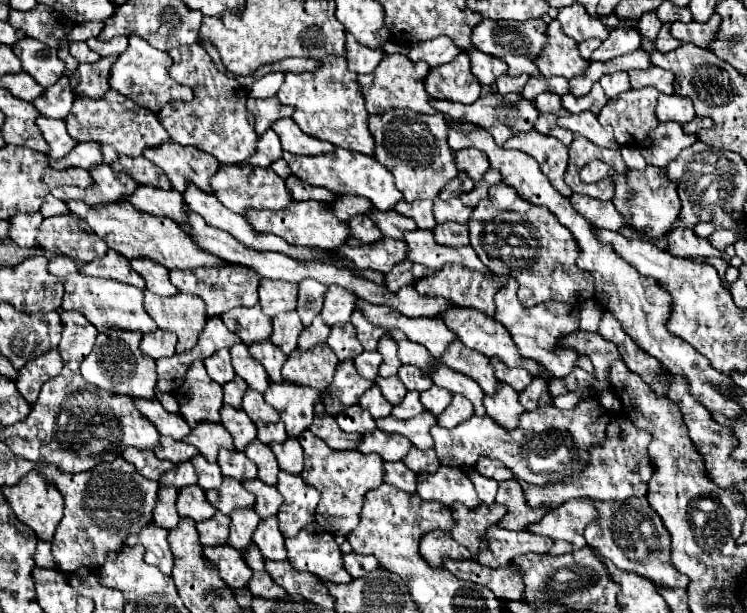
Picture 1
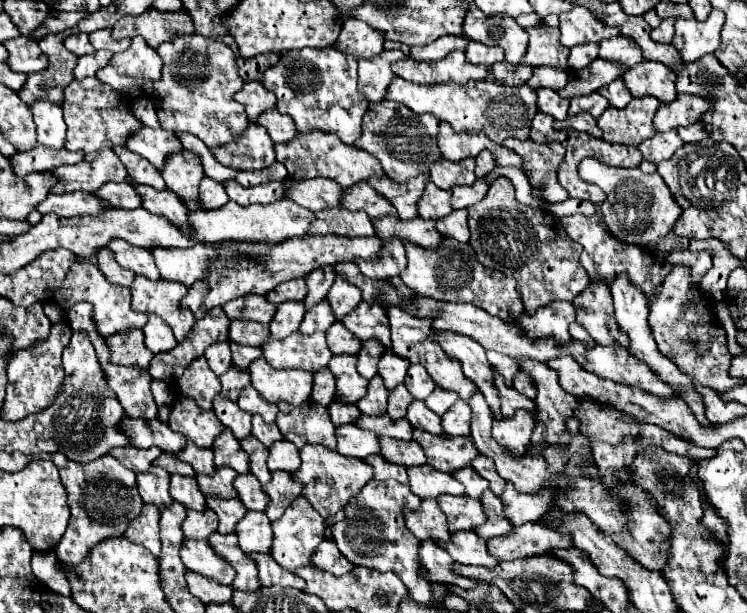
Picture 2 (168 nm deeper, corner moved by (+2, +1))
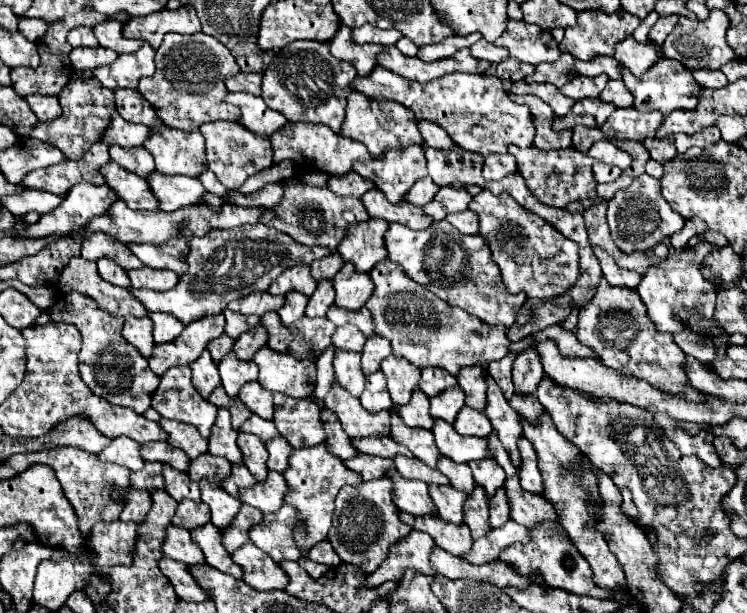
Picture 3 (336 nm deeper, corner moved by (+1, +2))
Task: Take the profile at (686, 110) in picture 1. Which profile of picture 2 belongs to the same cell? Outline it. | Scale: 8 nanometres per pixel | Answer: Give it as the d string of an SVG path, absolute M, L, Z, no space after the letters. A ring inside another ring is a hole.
M679 95L671 103L661 103L655 113L655 129L669 131L683 125L693 125L701 119L701 115L709 109L709 101L697 95Z

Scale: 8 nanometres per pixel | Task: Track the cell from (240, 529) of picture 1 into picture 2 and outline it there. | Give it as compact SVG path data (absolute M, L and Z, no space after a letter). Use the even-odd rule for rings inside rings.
M209 497L207 499L207 505L209 509L213 509L219 517L219 533L221 535L227 535L227 533L235 533L235 527L237 523L241 521L241 517L245 517L247 509L245 505L241 505L239 499L219 499L219 497Z

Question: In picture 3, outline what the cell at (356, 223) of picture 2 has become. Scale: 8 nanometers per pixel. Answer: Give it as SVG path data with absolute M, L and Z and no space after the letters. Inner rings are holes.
M290 178L288 182L284 180L282 184L284 184L282 200L274 208L264 212L260 216L260 222L270 228L276 228L280 232L286 232L288 236L292 236L300 244L324 246L324 248L334 250L338 246L338 242L344 238L344 230L348 224L362 222L362 220L370 218L364 204L358 198L352 198L352 196L340 198L340 196L334 196L334 192L330 192L328 188L304 186L296 178ZM320 214L322 214L322 224L320 224ZM318 230L332 230L332 232L318 234Z

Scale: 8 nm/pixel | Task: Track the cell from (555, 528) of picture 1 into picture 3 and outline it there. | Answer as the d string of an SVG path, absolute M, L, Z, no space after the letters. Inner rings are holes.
M508 520L504 526L488 530L486 536L474 540L472 548L462 556L470 564L488 564L490 560L498 560L498 552L508 548L514 542L526 542L528 530L520 524L514 524L514 520Z

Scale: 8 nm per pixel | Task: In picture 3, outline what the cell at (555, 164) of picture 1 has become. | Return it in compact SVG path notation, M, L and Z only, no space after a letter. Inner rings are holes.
M598 140L598 144L594 144L590 148L590 152L582 154L576 148L566 148L566 150L558 150L558 152L538 152L538 148L530 146L530 148L518 148L518 146L510 146L508 152L512 156L516 156L518 160L518 172L524 176L526 186L544 202L550 206L558 206L564 208L570 202L578 202L578 200L594 200L596 194L596 178L592 174L592 162L600 160L606 164L616 164L620 168L628 168L630 166L630 156L616 148L610 140Z

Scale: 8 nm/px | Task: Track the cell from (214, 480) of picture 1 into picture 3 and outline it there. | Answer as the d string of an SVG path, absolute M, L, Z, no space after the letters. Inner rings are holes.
M160 418L158 424L168 434L168 444L182 448L188 454L188 458L194 458L194 456L200 456L202 452L208 452L206 438L202 438L194 426L184 424L184 422L176 422L176 420L168 420L168 418Z

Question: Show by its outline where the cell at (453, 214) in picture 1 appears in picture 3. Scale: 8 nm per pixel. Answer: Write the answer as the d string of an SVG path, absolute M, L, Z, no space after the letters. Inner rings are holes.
M426 176L406 192L406 200L422 208L422 204L428 204L436 196L436 192L438 192L438 186L434 184L434 180L430 180L430 176Z

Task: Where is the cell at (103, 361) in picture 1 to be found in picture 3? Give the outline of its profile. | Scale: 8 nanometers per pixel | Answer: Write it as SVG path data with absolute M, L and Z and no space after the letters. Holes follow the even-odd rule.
M128 316L122 336L126 336L126 340L130 340L130 344L134 344L144 358L152 356L154 350L154 338L152 338L152 320L150 316L144 318L134 318Z

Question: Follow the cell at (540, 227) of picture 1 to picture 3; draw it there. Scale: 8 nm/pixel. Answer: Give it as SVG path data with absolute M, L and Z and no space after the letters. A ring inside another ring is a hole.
M482 190L478 196L472 198L470 210L478 212L480 216L480 234L488 240L490 250L492 250L492 260L500 266L504 284L508 292L526 292L528 298L538 298L538 300L548 300L556 298L570 288L578 280L578 246L562 236L554 226L550 226L546 220L542 220L538 214L532 214L524 210L512 196L500 194L494 196L492 192Z

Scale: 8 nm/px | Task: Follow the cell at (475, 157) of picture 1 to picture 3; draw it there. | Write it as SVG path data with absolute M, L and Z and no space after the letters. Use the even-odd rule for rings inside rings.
M494 154L484 160L482 176L486 180L502 180L512 172L516 172L516 160L512 154Z

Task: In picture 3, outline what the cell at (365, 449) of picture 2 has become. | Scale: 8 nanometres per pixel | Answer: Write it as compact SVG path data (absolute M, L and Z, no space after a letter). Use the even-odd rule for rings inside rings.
M322 408L320 418L322 418L324 432L326 432L324 444L326 444L328 452L342 458L342 460L356 456L358 452L354 452L354 448L350 448L350 436L346 436L346 432L342 432L342 426L338 424L334 412L330 412L328 408Z

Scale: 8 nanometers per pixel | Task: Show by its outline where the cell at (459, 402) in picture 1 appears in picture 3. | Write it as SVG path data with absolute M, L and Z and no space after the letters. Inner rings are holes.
M466 406L458 414L458 420L454 422L454 428L462 436L488 436L490 430L490 420L486 418L484 412L476 412L474 408Z

